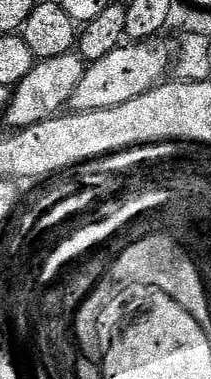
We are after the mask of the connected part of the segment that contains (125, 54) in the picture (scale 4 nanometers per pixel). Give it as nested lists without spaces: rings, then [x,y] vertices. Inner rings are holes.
[[[156,37],[146,41],[131,41],[120,45],[101,57],[101,61],[90,64],[81,77],[81,85],[73,93],[69,107],[71,111],[92,111],[93,109],[113,109],[113,105],[125,105],[133,97],[151,90],[164,78],[163,75],[173,67],[173,47]]]

